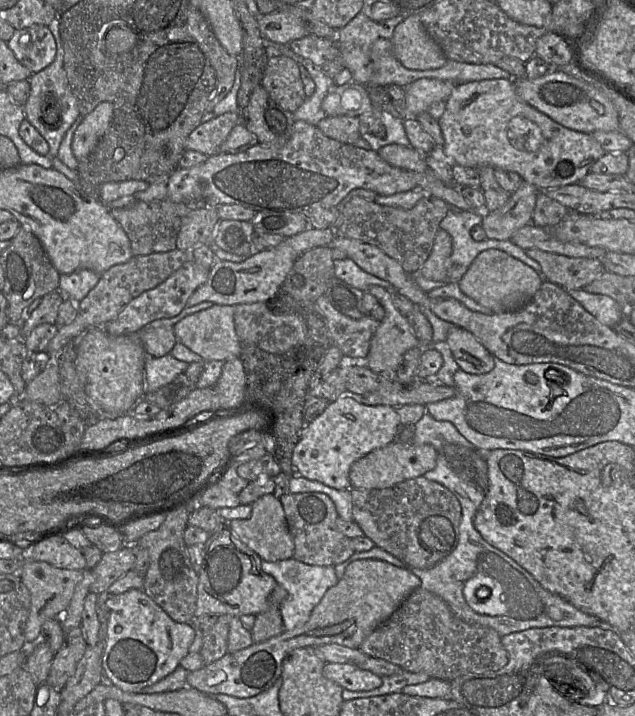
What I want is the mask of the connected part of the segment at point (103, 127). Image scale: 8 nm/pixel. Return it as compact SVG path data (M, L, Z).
M102 102L83 119L74 133L72 142L73 154L78 161L85 159L96 147L109 128L113 114L113 104Z

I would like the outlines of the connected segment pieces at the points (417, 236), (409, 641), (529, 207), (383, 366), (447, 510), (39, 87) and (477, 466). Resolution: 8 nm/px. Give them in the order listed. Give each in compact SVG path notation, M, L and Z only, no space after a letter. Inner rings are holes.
M433 196L423 197L407 210L354 197L346 205L345 217L335 229L335 234L374 245L395 259L407 273L419 274L421 266L431 254L440 223L449 210L449 204Z
M418 587L387 620L365 638L359 649L368 656L399 665L405 671L425 673L431 678L451 681L463 675L483 674L503 668L508 662L508 653L501 638L492 628L468 624L459 619L442 598Z
M523 180L504 206L483 217L481 226L487 238L509 240L518 229L529 225L540 191Z
M370 286L365 292L377 299L384 308L385 316L371 339L368 356L362 363L375 373L393 375L404 354L421 343L413 334L406 316L394 306L387 290Z
M422 476L381 489L350 488L354 521L364 536L403 561L407 567L430 569L456 547L461 506L443 485Z
M57 16L54 21L48 25L48 28L55 38L57 47L56 58L45 69L40 72L33 73L30 77L29 81L31 86L31 93L23 108L26 119L38 130L38 132L46 139L49 144L49 153L45 156L57 157L61 142L66 132L79 118L80 112L76 97L71 91L67 74L64 69L64 48L60 35L59 16ZM43 100L45 102L47 101L49 103L55 104L55 107L50 108L50 113L48 113L47 116L45 116L43 112ZM54 111L60 113L60 122L57 125L55 125L56 122L53 122L52 124L48 123L48 118L53 117Z
M446 444L443 448L450 467L462 479L474 484L486 494L489 479L485 452L459 444Z

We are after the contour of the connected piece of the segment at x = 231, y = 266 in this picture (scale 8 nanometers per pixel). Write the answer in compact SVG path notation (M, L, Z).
M308 228L297 235L285 238L283 242L273 248L254 252L243 262L217 260L210 269L206 282L188 299L186 307L192 307L202 302L233 306L266 302L277 294L294 263L302 254L316 247L328 246L334 238L332 228Z

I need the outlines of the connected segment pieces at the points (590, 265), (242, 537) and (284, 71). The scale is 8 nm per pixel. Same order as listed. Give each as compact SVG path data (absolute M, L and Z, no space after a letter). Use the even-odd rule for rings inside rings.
M539 249L524 250L538 262L546 279L565 290L583 289L604 271L598 258L575 258Z
M273 494L260 497L252 504L252 512L247 519L228 521L232 534L261 559L276 562L293 557L294 541L289 532L285 512L280 499Z
M284 55L269 58L261 86L276 103L291 113L307 99L300 64Z

